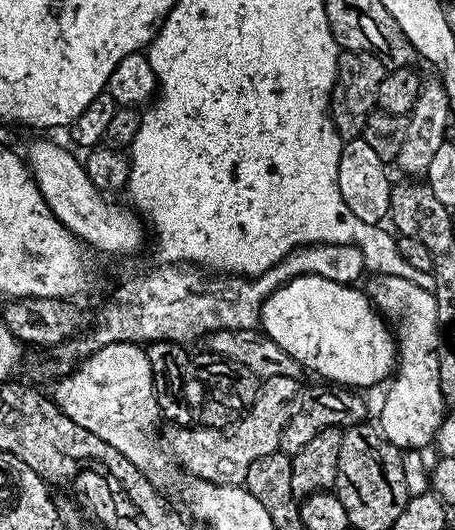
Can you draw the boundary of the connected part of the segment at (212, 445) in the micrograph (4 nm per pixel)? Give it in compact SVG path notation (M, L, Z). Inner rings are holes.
M286 375L263 378L256 398L252 400L247 412L237 420L241 420L237 425L230 426L225 433L220 429L176 427L166 437L167 448L187 476L219 485L243 486L250 463L254 463L254 459L262 459L262 455L270 455L279 450L280 432L284 430L297 396L297 378Z

